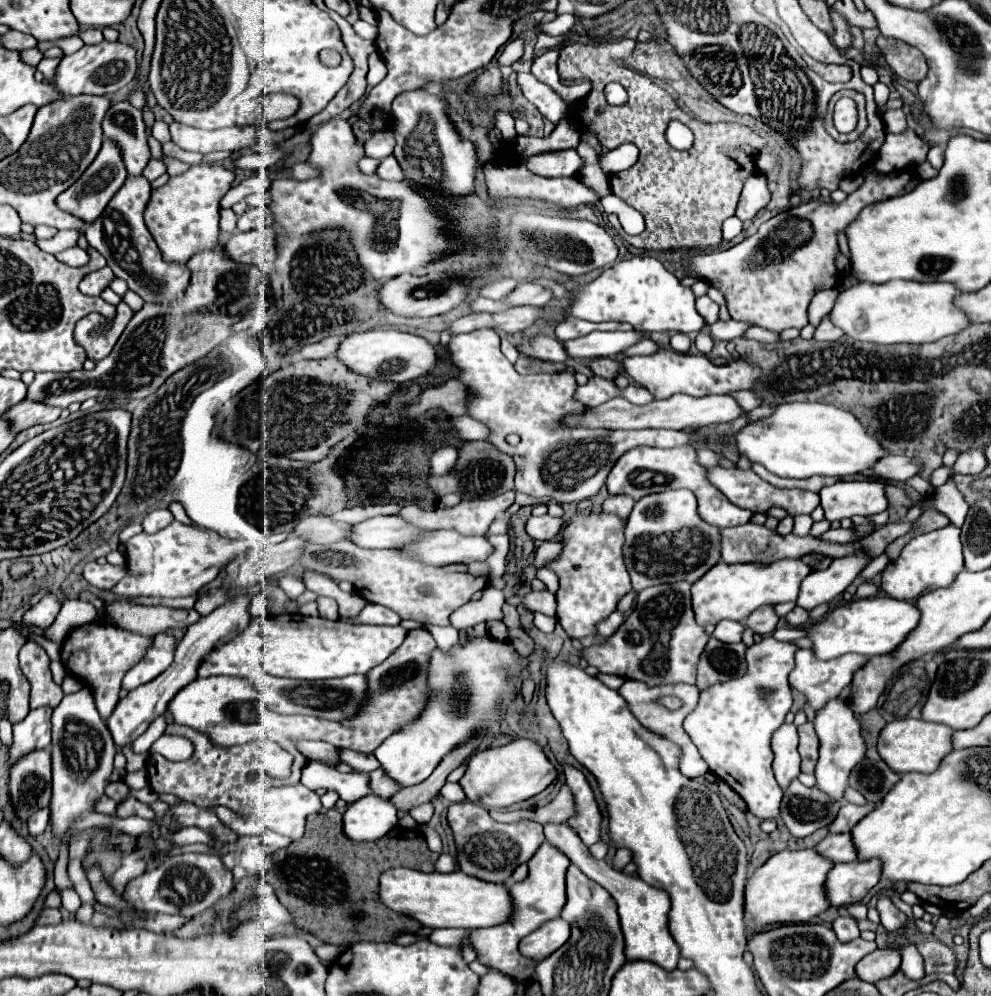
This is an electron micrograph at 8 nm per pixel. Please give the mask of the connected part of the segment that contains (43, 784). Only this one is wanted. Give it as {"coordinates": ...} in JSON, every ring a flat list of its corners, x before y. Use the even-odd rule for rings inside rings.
{"coordinates":[[34,750,10,770,10,802,16,816,26,822,36,810,50,804,50,752]]}

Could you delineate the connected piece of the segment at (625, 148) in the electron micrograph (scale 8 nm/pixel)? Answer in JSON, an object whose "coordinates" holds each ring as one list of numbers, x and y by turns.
{"coordinates":[[622,144,620,148,610,150,610,152,599,156,600,168,602,168,608,176,614,174,614,172,628,170,628,168,638,160,639,150,634,144]]}

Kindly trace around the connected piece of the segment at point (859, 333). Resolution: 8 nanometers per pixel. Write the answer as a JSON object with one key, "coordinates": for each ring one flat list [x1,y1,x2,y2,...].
{"coordinates":[[892,280,886,284,856,284,842,290,830,310,834,326,846,336,874,344,924,344,956,334,968,326,968,318,954,308,952,300,960,292,948,282,906,282]]}

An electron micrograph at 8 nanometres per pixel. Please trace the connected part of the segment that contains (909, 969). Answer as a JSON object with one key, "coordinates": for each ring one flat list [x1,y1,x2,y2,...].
{"coordinates":[[914,944,902,946,902,966,900,970,904,972,904,976,908,976,910,980,920,980,926,976,924,972,924,958,920,958,920,952,916,950]]}

